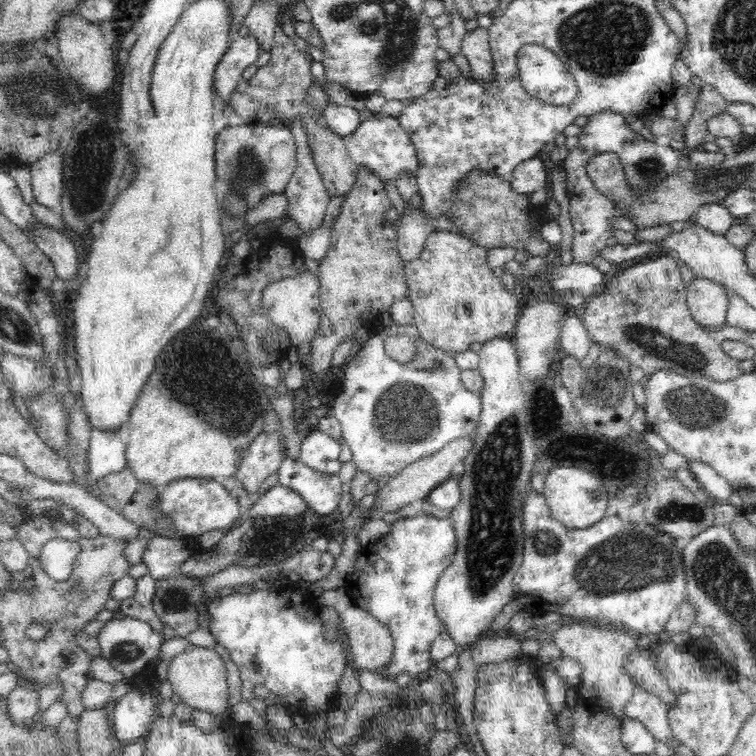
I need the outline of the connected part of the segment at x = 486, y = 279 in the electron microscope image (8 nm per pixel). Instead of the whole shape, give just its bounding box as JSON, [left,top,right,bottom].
[402,231,520,353]

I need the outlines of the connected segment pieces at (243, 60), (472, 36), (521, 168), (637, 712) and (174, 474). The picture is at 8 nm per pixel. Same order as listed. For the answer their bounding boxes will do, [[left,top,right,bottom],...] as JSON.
[[214,34,260,107],[462,27,494,87],[509,154,548,194],[625,686,685,754],[125,326,271,490]]

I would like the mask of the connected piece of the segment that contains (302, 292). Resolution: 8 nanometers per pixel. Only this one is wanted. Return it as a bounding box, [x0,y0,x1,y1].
[261,269,322,347]

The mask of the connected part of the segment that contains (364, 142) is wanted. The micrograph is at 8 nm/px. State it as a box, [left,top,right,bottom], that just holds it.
[346,114,418,182]

